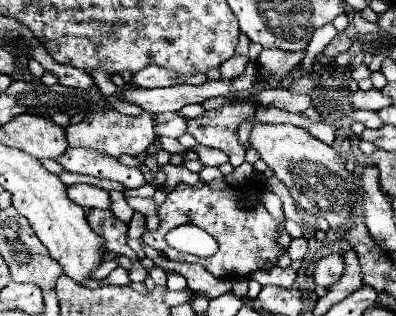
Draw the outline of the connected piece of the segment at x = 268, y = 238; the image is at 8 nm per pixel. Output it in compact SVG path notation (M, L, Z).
M250 181L240 189L234 189L236 197L228 197L222 191L212 191L204 183L188 185L188 183L178 183L168 195L166 201L158 207L158 217L160 217L160 227L154 233L144 233L142 239L146 245L154 247L156 251L172 251L170 245L166 243L166 233L174 227L180 225L196 225L208 231L220 245L218 253L208 257L208 259L194 259L194 257L184 257L184 261L194 261L200 263L208 273L212 273L218 279L228 279L228 277L248 277L252 271L262 267L268 259L276 259L278 247L276 247L276 235L284 227L282 221L276 221L266 207L260 203L260 183Z

